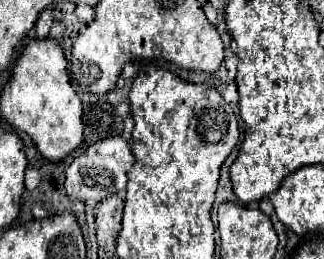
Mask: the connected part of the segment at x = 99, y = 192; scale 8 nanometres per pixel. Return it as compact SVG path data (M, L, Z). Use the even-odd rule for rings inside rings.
M109 136L95 144L91 144L81 156L77 156L69 168L65 170L65 190L69 198L77 200L97 200L111 194L119 194L125 190L127 184L127 172L135 164L135 156L131 152L131 144L123 136Z

